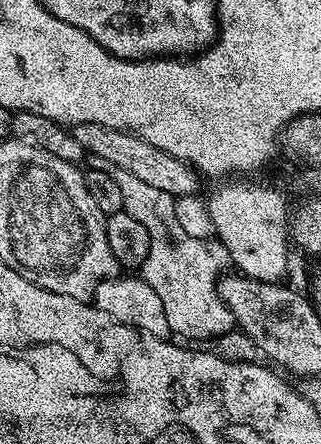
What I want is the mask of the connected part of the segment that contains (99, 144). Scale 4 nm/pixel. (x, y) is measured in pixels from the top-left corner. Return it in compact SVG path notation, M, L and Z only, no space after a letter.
M94 123L73 125L71 130L74 139L82 143L85 154L106 159L106 163L118 163L122 171L144 180L149 187L158 187L158 191L166 191L174 198L195 196L198 193L201 178L192 166L166 155L166 151L154 147L152 143L146 143L146 139L137 137L134 133L125 133L123 129L111 129Z

